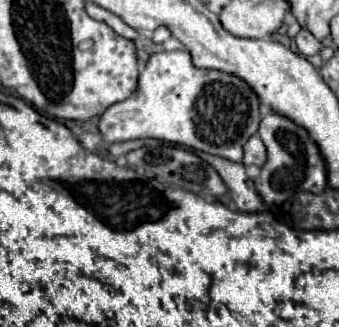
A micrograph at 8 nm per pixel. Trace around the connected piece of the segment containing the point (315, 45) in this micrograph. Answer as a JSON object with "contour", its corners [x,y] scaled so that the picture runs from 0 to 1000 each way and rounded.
{"contour":[[[891,89],[879,107],[873,107],[873,138],[879,138],[879,156],[891,162],[891,168],[903,168],[903,174],[914,174],[914,168],[932,168],[932,162],[944,162],[944,150],[950,150],[950,131],[914,101],[914,95],[903,95],[903,89]]]}

